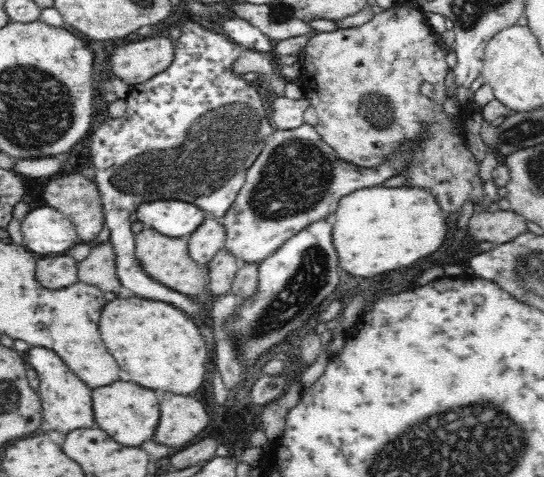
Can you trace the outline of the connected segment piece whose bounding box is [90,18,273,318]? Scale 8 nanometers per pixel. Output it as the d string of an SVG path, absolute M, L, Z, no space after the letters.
M202 19L188 22L182 28L182 36L175 42L174 61L168 69L146 82L131 85L125 96L127 107L124 116L108 116L98 131L90 135L90 163L94 165L96 178L94 183L102 197L104 224L110 229L108 241L116 253L115 266L120 282L136 296L168 302L196 318L204 316L204 302L154 282L141 269L135 255L135 234L130 229L130 216L140 204L154 200L194 203L215 217L224 217L231 209L243 180L246 180L248 168L262 152L264 138L273 133L258 90L242 75L232 71L243 49Z

